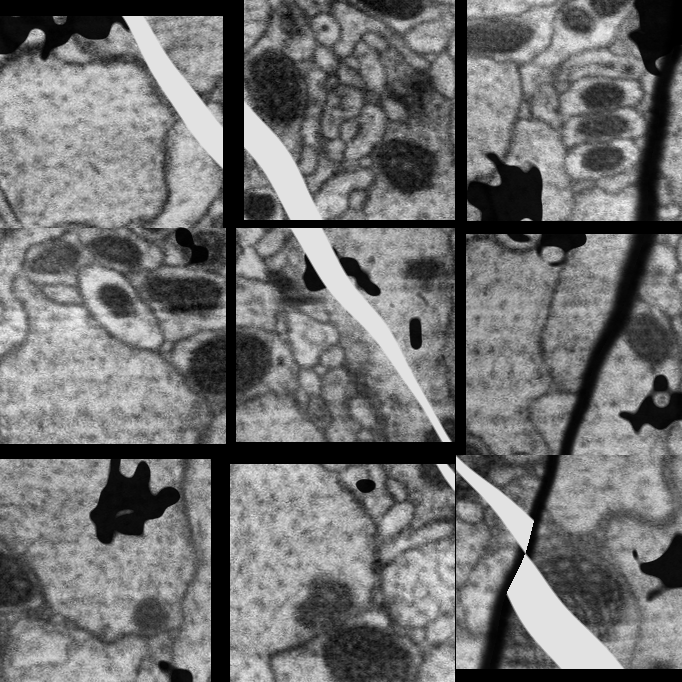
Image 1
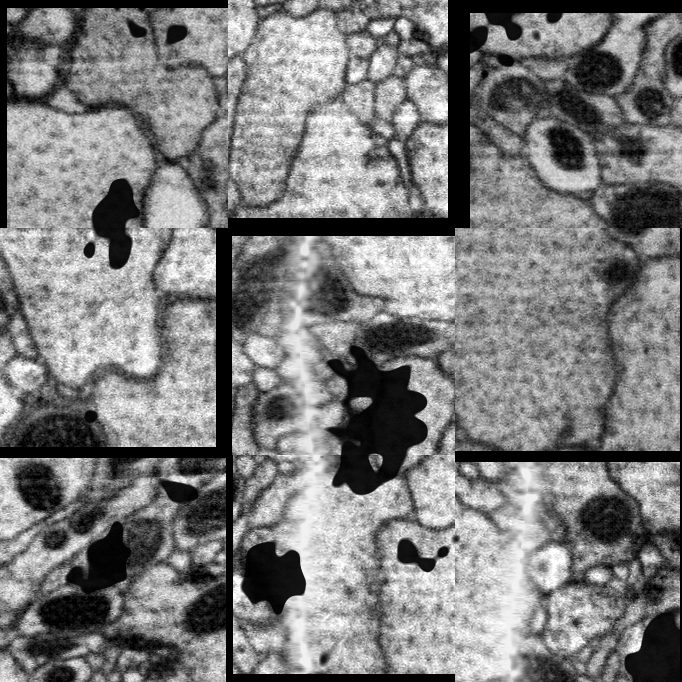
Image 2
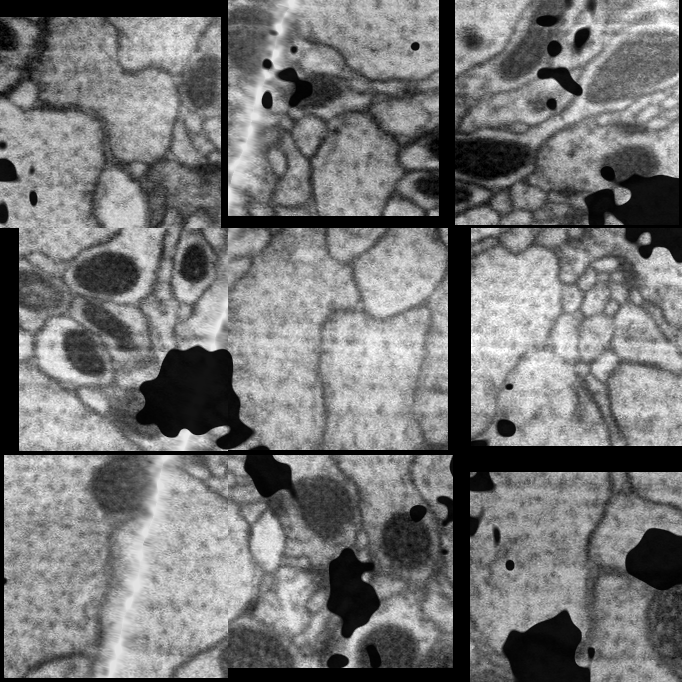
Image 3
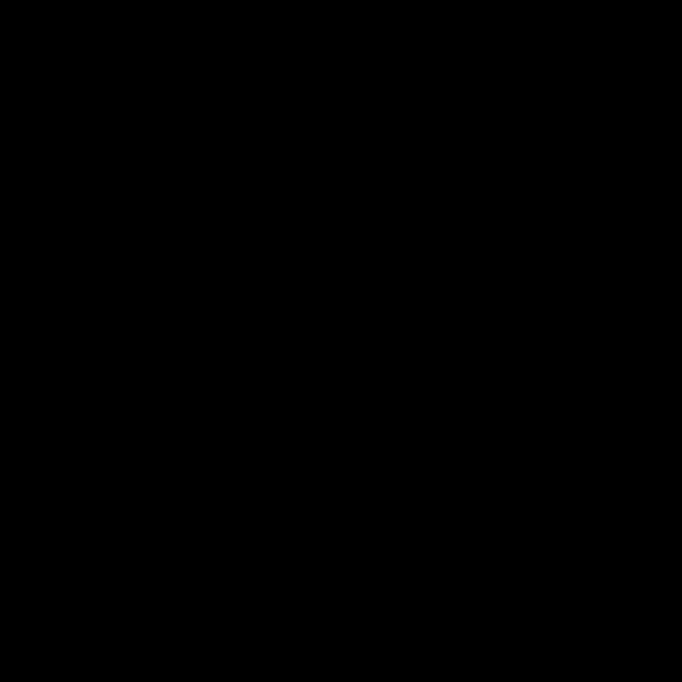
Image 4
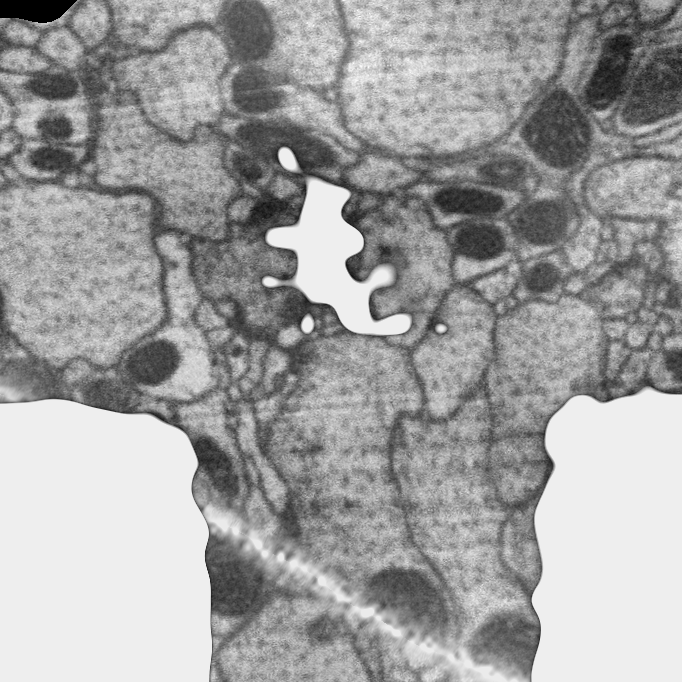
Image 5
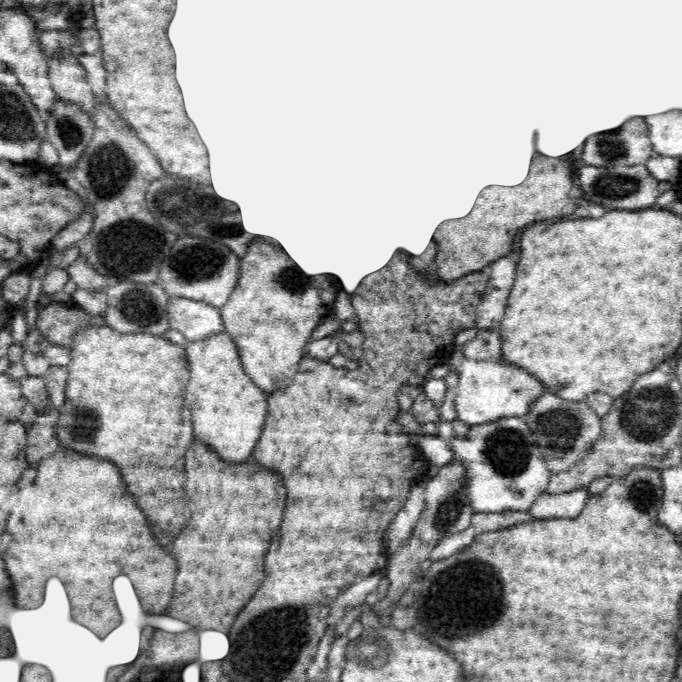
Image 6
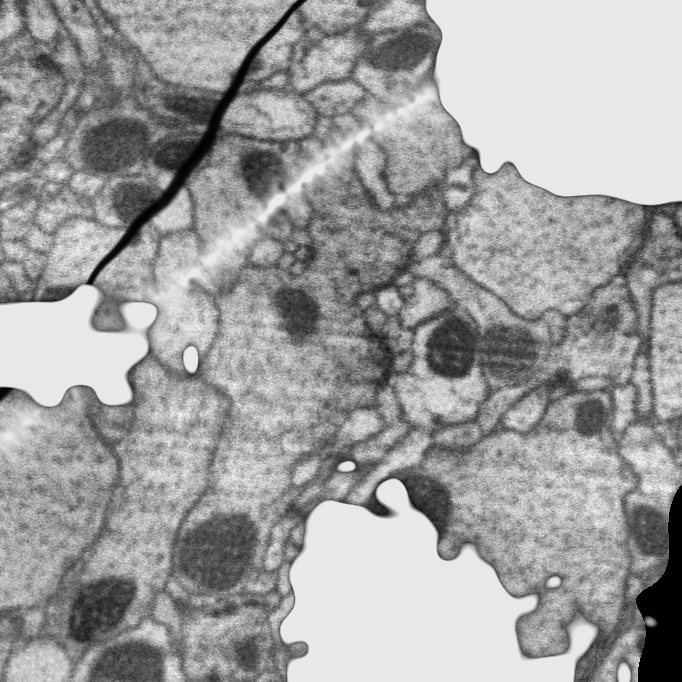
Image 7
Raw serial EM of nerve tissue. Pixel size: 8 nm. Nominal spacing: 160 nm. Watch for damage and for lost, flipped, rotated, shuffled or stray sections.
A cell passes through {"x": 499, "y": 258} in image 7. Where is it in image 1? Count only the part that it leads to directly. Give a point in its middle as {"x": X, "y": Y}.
{"x": 87, "y": 143}

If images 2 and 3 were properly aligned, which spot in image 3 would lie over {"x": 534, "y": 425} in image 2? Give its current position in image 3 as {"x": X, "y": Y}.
{"x": 23, "y": 629}

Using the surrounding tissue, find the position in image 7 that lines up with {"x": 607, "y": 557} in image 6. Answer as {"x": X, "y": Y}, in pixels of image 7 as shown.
{"x": 559, "y": 463}

